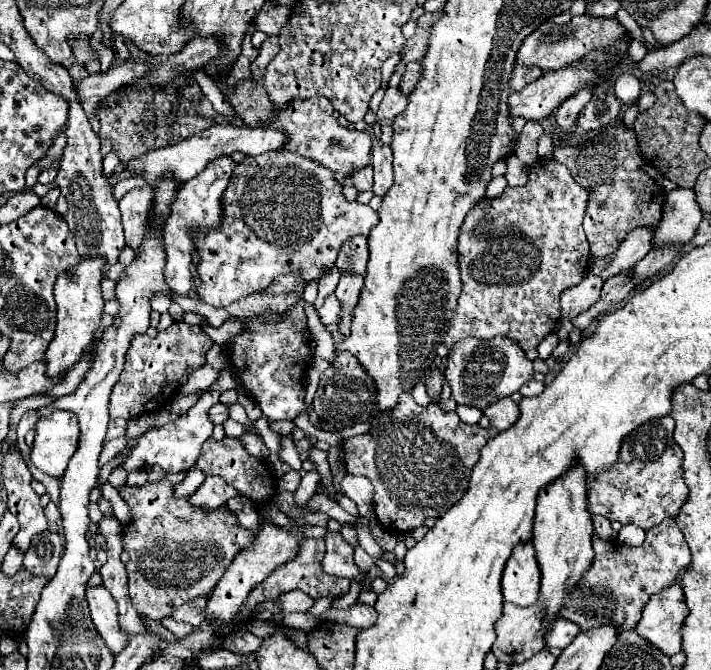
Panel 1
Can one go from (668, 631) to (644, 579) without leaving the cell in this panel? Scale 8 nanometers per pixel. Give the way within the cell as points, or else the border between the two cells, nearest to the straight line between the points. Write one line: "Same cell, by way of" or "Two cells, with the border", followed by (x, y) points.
Two cells, with the border (641, 619), (643, 609), (650, 601), (650, 598), (655, 593), (663, 592), (663, 589), (669, 587)

